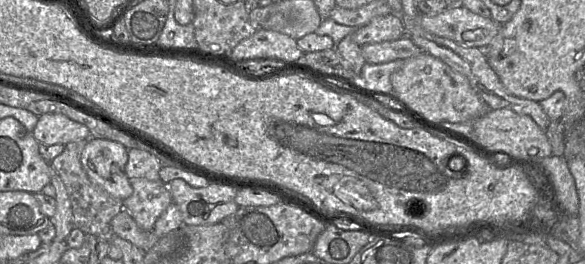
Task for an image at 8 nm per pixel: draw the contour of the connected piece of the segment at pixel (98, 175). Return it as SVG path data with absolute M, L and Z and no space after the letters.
M88 138L81 154L81 164L89 179L98 187L120 200L133 193L125 172L128 149L109 139Z

